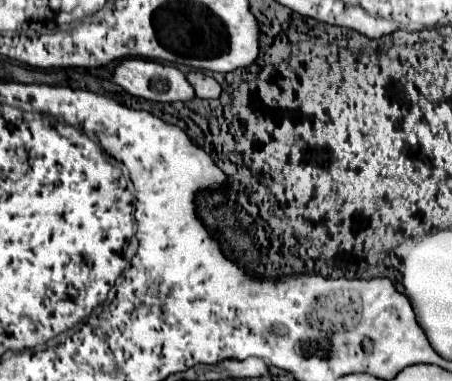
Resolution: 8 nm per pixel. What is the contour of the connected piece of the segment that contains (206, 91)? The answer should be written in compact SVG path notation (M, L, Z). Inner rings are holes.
M201 71L187 73L187 81L193 85L195 95L201 99L217 99L221 95L221 85Z

